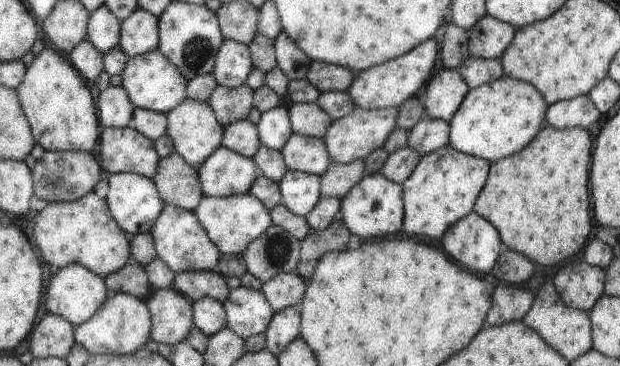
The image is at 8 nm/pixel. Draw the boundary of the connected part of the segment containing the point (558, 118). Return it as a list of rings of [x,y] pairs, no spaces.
[[[587,94],[551,104],[547,113],[549,126],[557,129],[572,127],[589,129],[595,121],[599,121],[600,117],[599,110],[593,105]]]

